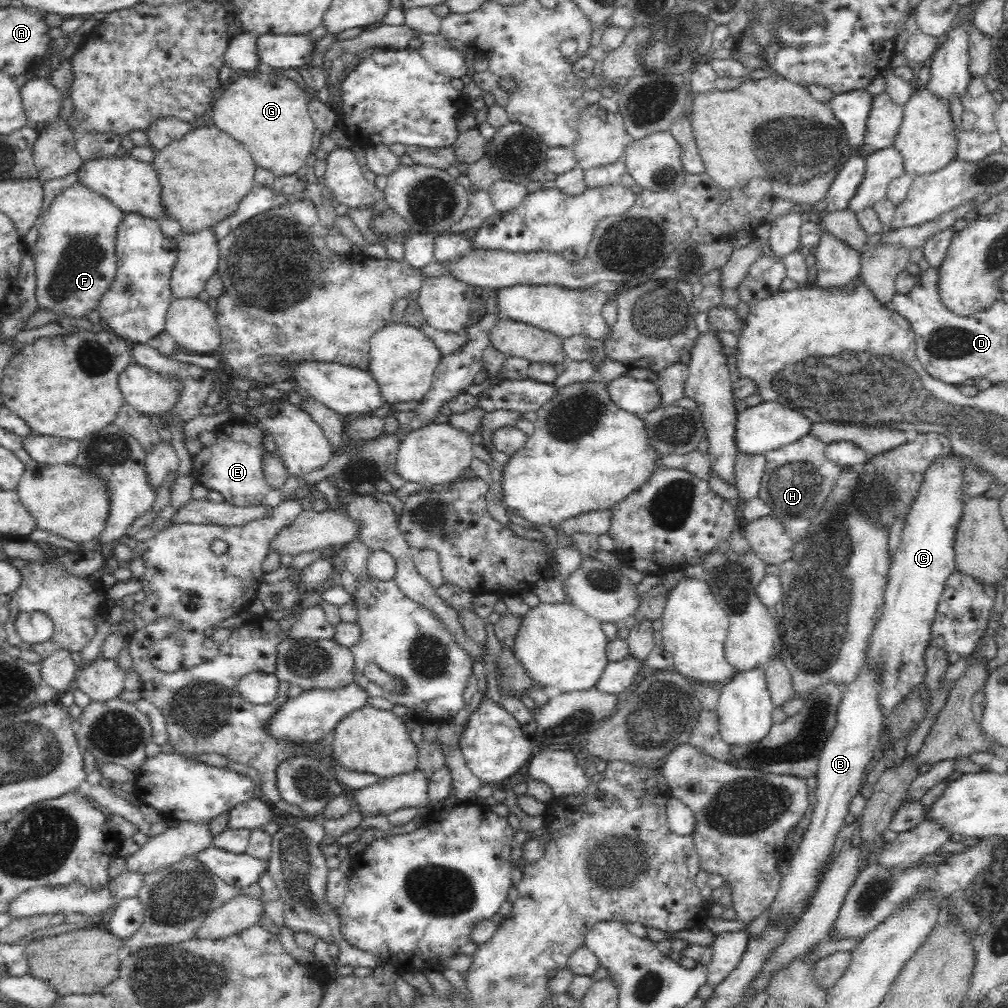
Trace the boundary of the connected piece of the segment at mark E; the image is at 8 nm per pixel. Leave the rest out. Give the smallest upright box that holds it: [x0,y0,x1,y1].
[192,414,271,505]

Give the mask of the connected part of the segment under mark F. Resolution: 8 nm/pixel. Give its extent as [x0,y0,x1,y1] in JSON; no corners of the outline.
[35,182,125,318]

